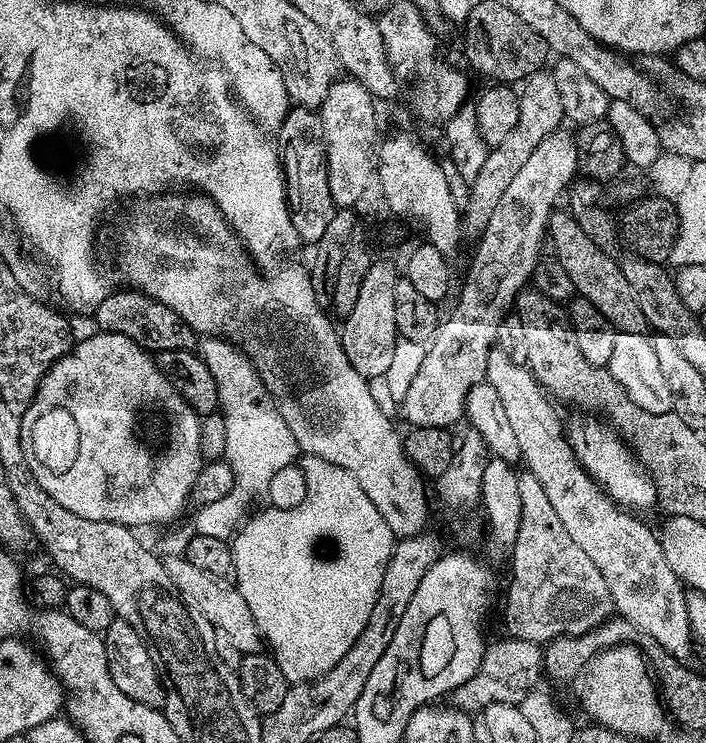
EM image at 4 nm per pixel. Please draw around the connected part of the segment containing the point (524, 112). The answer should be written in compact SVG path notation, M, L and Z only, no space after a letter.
M541 70L530 74L519 85L520 101L518 102L518 123L510 135L498 146L490 149L488 157L478 171L478 176L472 180L468 189L469 201L462 209L462 228L465 233L479 234L486 230L486 222L490 222L490 214L498 206L498 198L502 198L506 186L522 170L522 165L528 161L530 154L538 147L538 142L546 138L546 134L557 131L561 127L560 120L565 119L562 110L562 98L558 94L558 86L554 82L551 71Z

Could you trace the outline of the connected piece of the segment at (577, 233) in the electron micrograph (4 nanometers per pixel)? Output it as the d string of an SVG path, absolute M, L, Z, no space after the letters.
M568 210L553 211L548 217L547 239L552 244L554 257L562 264L563 269L570 276L570 282L573 283L575 291L584 296L593 306L616 327L617 332L626 334L645 334L649 331L646 322L646 314L642 314L638 301L634 298L634 290L623 274L618 260L612 257L611 251L600 248L594 244L593 238L590 238L582 227L578 224L572 213Z

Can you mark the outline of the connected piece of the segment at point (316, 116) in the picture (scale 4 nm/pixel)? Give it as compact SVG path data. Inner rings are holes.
M299 106L289 107L278 135L278 155L288 197L290 228L296 231L298 239L305 240L308 246L314 246L338 211L334 198L330 198L330 174L319 111Z

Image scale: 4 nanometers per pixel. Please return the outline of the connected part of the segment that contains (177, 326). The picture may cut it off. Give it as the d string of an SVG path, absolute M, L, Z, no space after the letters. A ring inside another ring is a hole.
M123 290L124 292L109 291L106 298L96 307L94 319L95 327L102 332L122 334L134 343L152 354L161 352L179 352L193 347L194 333L174 310L157 300L151 300L143 292Z

